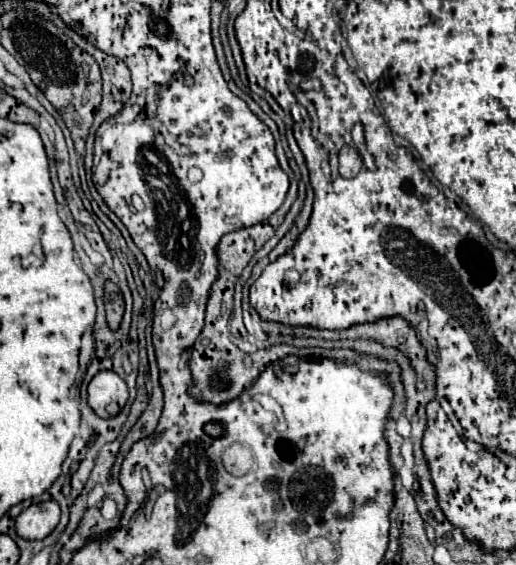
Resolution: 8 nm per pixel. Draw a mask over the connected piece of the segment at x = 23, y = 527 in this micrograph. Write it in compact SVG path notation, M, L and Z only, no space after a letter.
M55 500L33 504L17 516L17 534L25 540L43 540L55 530L59 518L61 510Z

